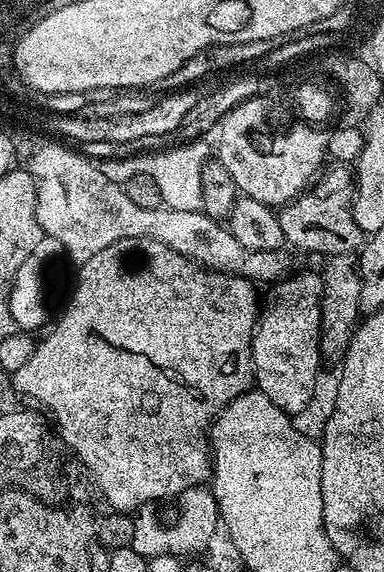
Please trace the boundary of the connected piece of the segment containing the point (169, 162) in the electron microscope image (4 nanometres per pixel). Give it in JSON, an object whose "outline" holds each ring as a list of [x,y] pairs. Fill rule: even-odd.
{"outline":[[[196,137],[188,141],[192,143],[172,147],[169,151],[156,151],[153,155],[132,155],[129,159],[99,160],[98,166],[110,181],[121,185],[131,184],[135,175],[146,175],[152,178],[149,180],[156,191],[162,193],[163,206],[198,211],[202,208],[202,169],[210,158],[204,141],[203,138]]]}

